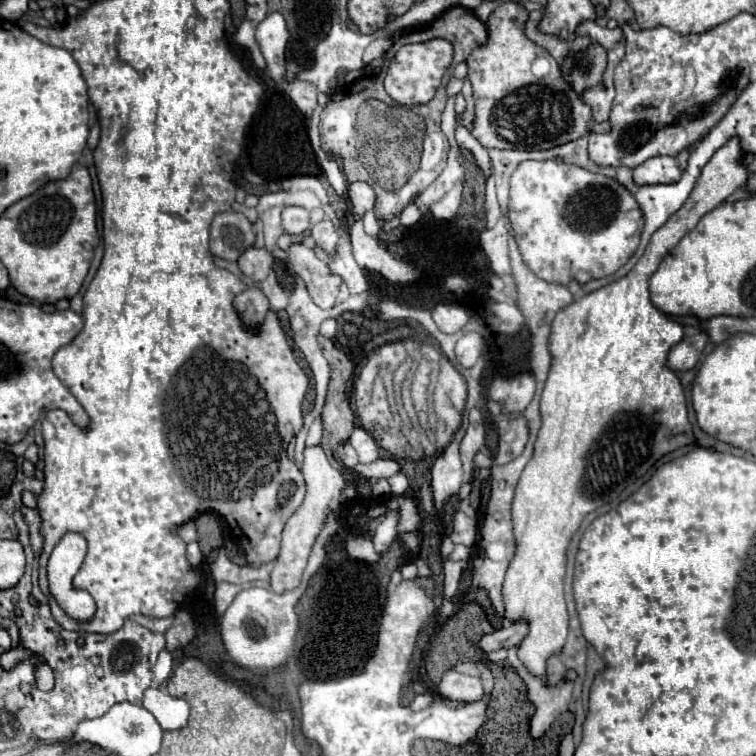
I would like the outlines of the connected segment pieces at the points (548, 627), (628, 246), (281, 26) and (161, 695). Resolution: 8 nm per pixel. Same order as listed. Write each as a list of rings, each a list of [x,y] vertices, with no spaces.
[[[733,137],[705,165],[687,203],[671,215],[659,231],[655,231],[639,263],[623,279],[567,305],[559,311],[555,323],[551,323],[551,371],[541,393],[541,429],[537,433],[535,453],[519,477],[513,497],[511,519],[517,549],[503,581],[503,617],[509,621],[525,621],[529,625],[529,633],[523,643],[517,645],[517,657],[531,675],[543,681],[547,681],[547,659],[561,653],[567,637],[567,607],[563,599],[565,551],[583,517],[607,501],[617,499],[623,487],[643,477],[665,453],[693,441],[683,387],[677,375],[667,367],[667,353],[681,341],[683,327],[653,307],[647,285],[663,257],[679,243],[679,239],[683,239],[683,235],[687,235],[705,213],[747,183],[747,169],[743,167],[741,157],[743,151],[739,139]]]
[[[561,159],[523,161],[511,175],[509,183],[509,223],[525,265],[547,283],[569,285],[573,279],[585,285],[593,279],[613,275],[639,247],[643,231],[643,213],[635,197],[617,181],[601,173],[591,173],[579,165]]]
[[[269,13],[257,27],[257,43],[267,61],[267,73],[275,83],[285,77],[285,47],[289,31],[281,13]]]
[[[149,687],[143,695],[143,707],[155,715],[161,729],[173,731],[187,725],[189,705],[183,699],[171,697],[159,687]]]

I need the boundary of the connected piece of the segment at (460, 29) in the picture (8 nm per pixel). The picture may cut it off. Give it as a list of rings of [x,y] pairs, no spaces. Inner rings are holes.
[[[455,5],[447,9],[443,15],[439,15],[429,25],[429,29],[401,35],[401,39],[391,49],[399,49],[399,45],[407,45],[407,43],[423,43],[435,37],[447,39],[453,45],[455,49],[453,59],[465,59],[471,55],[475,47],[487,41],[487,27],[473,15],[471,9]]]

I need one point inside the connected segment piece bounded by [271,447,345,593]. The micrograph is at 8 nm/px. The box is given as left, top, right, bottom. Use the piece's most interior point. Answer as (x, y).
(324, 483)

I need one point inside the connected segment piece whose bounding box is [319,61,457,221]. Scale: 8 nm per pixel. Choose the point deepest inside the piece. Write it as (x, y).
(399, 149)

